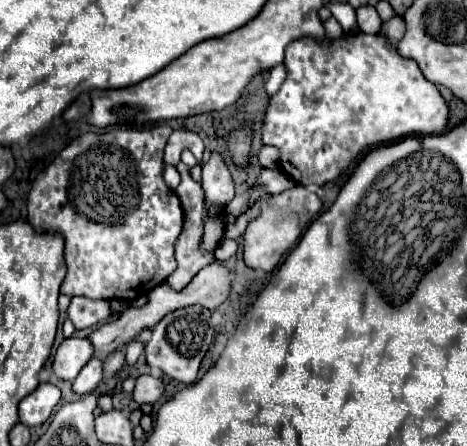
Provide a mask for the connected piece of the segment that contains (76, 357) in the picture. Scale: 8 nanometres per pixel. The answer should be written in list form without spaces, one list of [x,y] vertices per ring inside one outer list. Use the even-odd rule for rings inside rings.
[[[67,338],[57,348],[51,368],[61,380],[75,380],[93,354],[93,346],[87,338]]]

